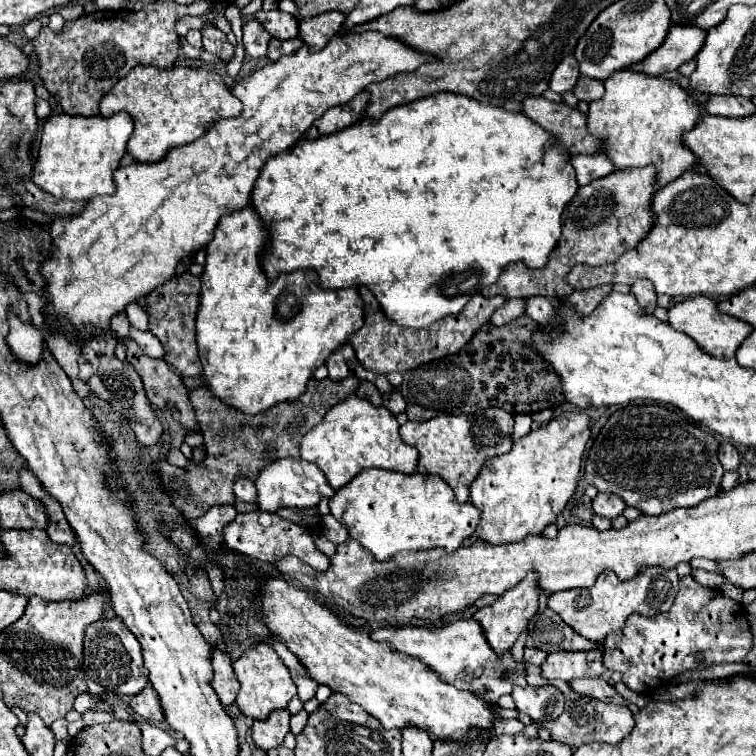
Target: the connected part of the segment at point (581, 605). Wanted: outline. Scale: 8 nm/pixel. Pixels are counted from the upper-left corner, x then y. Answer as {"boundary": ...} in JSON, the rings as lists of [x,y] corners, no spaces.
{"boundary":[[[644,567],[640,573],[628,581],[620,581],[614,571],[606,569],[598,575],[596,585],[592,589],[572,589],[558,591],[548,595],[548,607],[558,613],[576,633],[590,641],[604,641],[604,637],[612,631],[624,627],[624,621],[632,613],[640,615],[658,615],[672,607],[678,593],[678,575],[676,569],[662,567]]]}

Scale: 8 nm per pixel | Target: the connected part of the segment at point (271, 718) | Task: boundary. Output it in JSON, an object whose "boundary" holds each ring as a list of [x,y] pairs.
{"boundary":[[[288,709],[272,711],[266,719],[254,721],[254,725],[252,725],[252,739],[254,739],[254,743],[260,749],[264,749],[264,751],[274,749],[274,745],[280,745],[284,735],[290,731],[288,723],[290,723]]]}

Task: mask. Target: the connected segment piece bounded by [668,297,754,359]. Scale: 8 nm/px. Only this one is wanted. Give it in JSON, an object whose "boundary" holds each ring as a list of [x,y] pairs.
{"boundary":[[[690,297],[682,303],[676,303],[668,309],[668,323],[682,333],[688,333],[708,355],[714,355],[718,359],[730,359],[734,357],[740,343],[752,333],[752,325],[748,325],[742,319],[736,319],[732,315],[724,315],[718,311],[718,301],[710,297]]]}

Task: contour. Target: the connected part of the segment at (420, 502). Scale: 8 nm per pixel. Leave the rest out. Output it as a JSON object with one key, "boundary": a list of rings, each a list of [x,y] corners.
{"boundary":[[[364,469],[358,473],[344,489],[338,489],[330,499],[332,515],[348,529],[350,539],[360,541],[378,561],[390,559],[400,551],[418,551],[418,549],[436,549],[444,547],[448,551],[458,549],[464,539],[468,539],[478,521],[480,511],[472,503],[458,503],[454,497],[452,487],[440,475],[422,475],[414,471],[412,475],[396,473],[396,471],[382,471],[382,469]]]}

